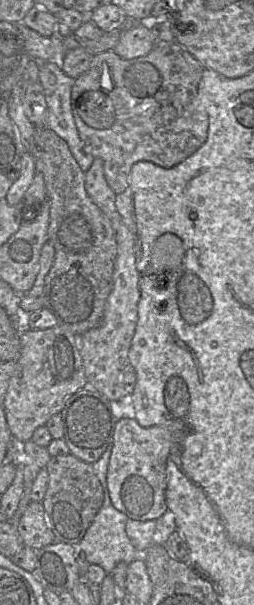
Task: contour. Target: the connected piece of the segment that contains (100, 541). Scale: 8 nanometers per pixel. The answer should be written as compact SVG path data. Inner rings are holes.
M111 443L107 447L100 459L92 464L94 472L96 473L103 488L104 501L101 509L87 529L84 537L77 545L78 550L81 550L85 554L86 559L90 564L99 565L107 574L111 574L119 562L123 561L127 564L130 564L134 560L139 559L141 555L141 553L133 547L129 537L127 536L126 523L129 519L128 516L117 510L113 506L110 499L109 489L107 485L107 471L112 448L113 443Z

